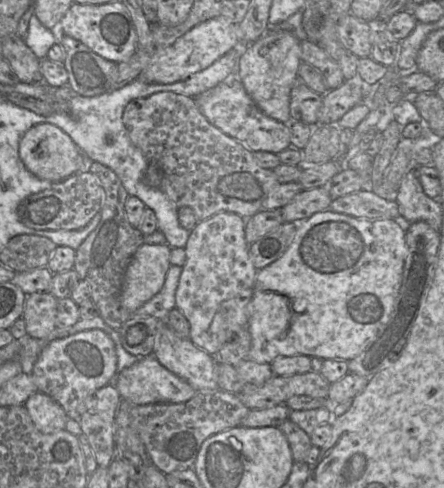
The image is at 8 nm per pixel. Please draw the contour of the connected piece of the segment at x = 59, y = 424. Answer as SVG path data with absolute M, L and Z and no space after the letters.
M37 391L26 400L24 406L35 428L41 433L49 434L65 429L68 416L50 396Z

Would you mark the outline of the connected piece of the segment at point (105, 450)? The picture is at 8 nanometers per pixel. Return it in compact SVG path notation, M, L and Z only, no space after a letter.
M107 384L77 407L79 425L100 467L108 468L115 457L115 414L121 399L116 387Z

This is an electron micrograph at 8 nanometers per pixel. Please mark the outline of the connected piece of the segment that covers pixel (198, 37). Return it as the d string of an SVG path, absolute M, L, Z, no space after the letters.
M218 16L196 25L171 46L154 55L136 80L154 84L172 84L188 79L239 45L237 25L224 16Z

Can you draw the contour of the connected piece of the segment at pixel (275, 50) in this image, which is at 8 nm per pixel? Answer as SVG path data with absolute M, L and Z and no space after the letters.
M269 26L240 57L237 78L265 115L283 124L290 124L293 121L290 116L290 94L302 62L301 41L289 31L269 31Z

